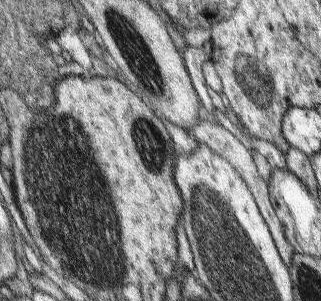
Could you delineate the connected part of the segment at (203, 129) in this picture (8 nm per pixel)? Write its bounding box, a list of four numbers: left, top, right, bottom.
[191,120,293,268]

